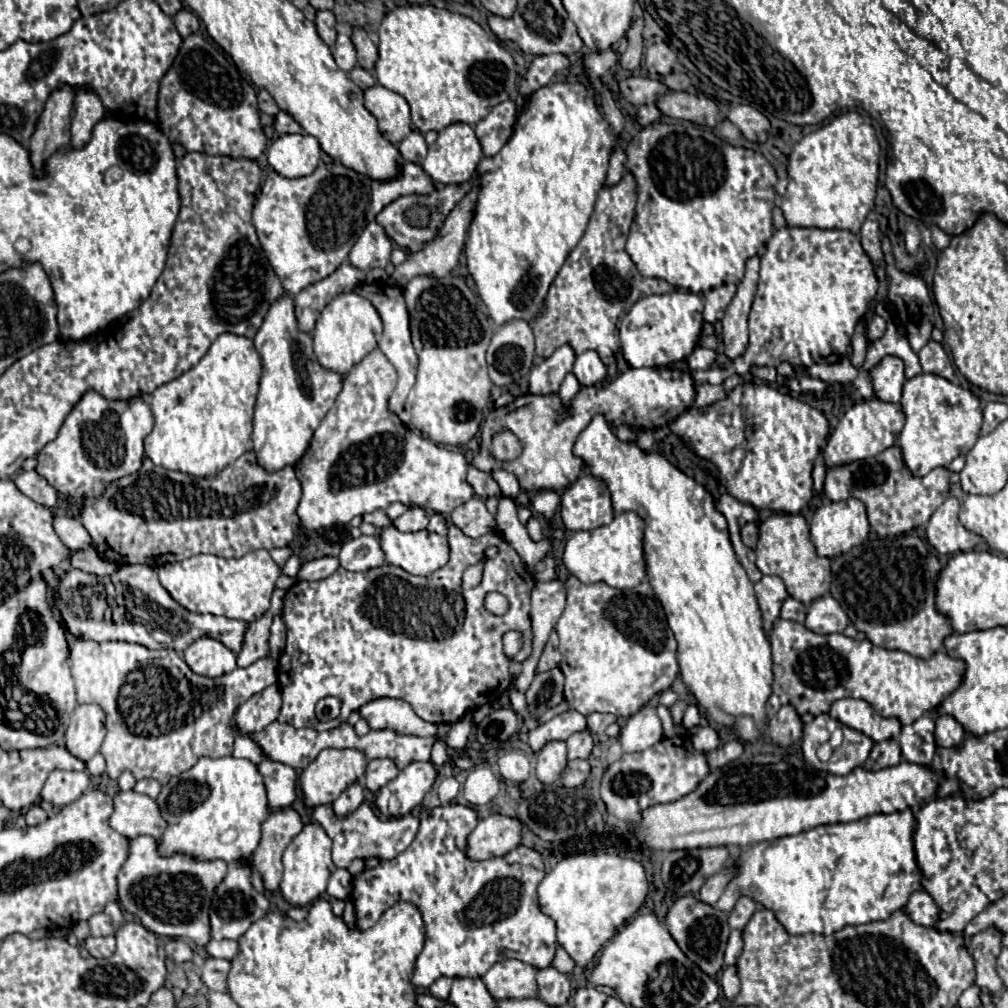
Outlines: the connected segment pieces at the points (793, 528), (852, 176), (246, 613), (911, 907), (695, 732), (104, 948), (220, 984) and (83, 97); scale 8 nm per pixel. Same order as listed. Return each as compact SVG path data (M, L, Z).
M771 514L767 520L759 522L759 542L755 548L757 554L757 568L763 574L779 576L787 592L809 606L817 596L825 596L831 584L831 568L829 558L817 556L815 546L809 536L809 526L801 514Z
M845 112L799 140L789 154L789 186L781 202L789 228L849 230L857 234L875 204L879 142L875 128L857 112Z
M265 549L253 550L241 558L219 558L213 554L197 554L183 562L165 564L159 568L161 586L183 608L197 614L213 614L235 620L257 620L267 608L281 568L273 562Z
M917 890L909 896L903 912L921 926L935 926L939 922L939 908L925 890Z
M695 726L689 730L691 734L691 742L697 750L701 752L709 752L713 748L719 746L719 736L717 736L717 730L713 726Z
M89 936L85 940L85 946L87 946L89 954L95 958L109 958L115 952L115 936L105 936L105 938Z
M207 958L203 964L203 982L217 992L227 992L225 976L229 974L229 960L219 960L219 958Z
M77 90L71 116L71 146L83 148L89 142L89 136L97 120L105 118L105 108L101 100L85 90Z

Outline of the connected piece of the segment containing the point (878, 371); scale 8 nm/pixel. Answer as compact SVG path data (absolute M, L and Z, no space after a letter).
M895 356L883 358L871 370L871 380L873 380L875 396L879 400L899 404L901 402L901 392L903 392L903 382L905 382L905 364L903 364L903 360L895 358Z

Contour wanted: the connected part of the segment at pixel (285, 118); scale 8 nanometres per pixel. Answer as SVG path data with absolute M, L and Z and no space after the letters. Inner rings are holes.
M279 112L275 116L275 130L281 134L291 134L291 132L303 132L303 128L297 124L297 120L293 120L293 116L289 116L287 112Z

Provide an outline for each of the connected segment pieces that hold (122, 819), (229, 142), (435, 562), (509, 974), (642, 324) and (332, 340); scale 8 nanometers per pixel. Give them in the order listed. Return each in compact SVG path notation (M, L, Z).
M129 790L113 796L113 814L109 818L109 826L125 838L135 838L141 834L159 838L167 824L161 818L155 800Z
M193 34L183 40L183 46L169 68L169 72L161 80L159 90L159 128L165 132L169 140L177 140L185 146L187 152L205 152L215 156L233 156L233 158L249 158L255 160L267 148L267 136L263 134L259 122L259 104L257 104L257 90L249 84L233 64L233 60L209 40L199 34Z
M387 526L381 530L379 540L387 564L399 566L415 576L429 576L449 560L447 538L427 530L405 534Z
M501 960L481 980L495 1000L523 1000L539 998L539 986L535 976L537 970L521 960Z
M675 290L671 294L645 296L625 314L619 326L621 350L629 366L667 366L693 354L703 330L703 298L693 292Z
M353 290L337 294L325 306L325 310L321 312L321 316L317 320L317 326L313 332L315 356L323 368L335 370L345 376L357 362L363 360L363 356L367 356L373 348L377 348L379 332L383 332L381 316L367 298L355 294Z

